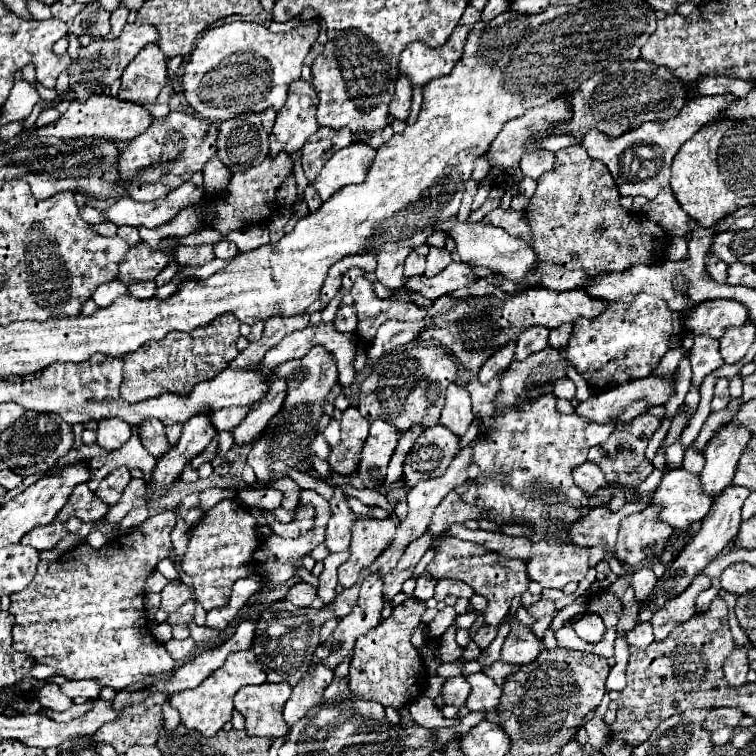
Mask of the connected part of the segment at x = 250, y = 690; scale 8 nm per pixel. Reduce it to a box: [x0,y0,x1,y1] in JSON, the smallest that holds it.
[234,682,292,738]

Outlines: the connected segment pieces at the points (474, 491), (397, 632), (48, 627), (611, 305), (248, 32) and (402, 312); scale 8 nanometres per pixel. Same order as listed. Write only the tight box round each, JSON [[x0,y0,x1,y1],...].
[[462,378,654,588],[350,598,428,710],[10,512,176,692],[568,294,672,382],[182,18,320,122],[352,276,426,342]]

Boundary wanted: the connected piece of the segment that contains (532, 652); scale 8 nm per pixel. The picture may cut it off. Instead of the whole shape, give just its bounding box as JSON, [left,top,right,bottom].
[500,614,542,664]

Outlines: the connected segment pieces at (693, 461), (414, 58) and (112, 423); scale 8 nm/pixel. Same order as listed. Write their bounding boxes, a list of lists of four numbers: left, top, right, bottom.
[[682,444,704,472],[400,6,480,84],[98,418,132,450]]

